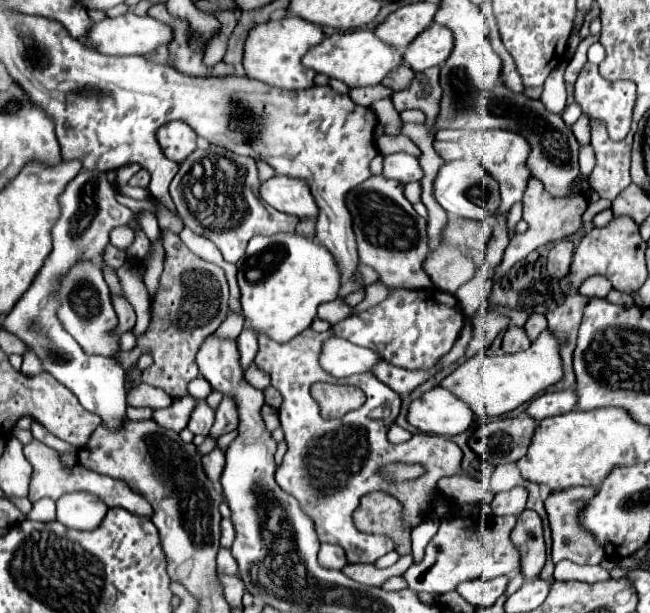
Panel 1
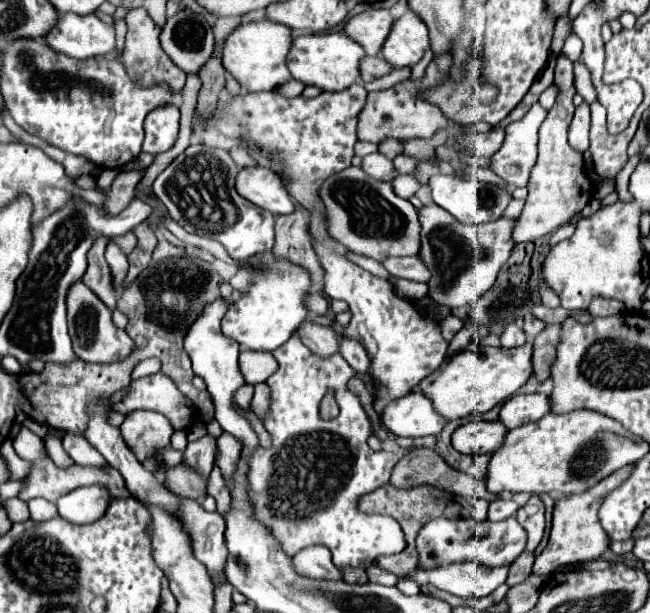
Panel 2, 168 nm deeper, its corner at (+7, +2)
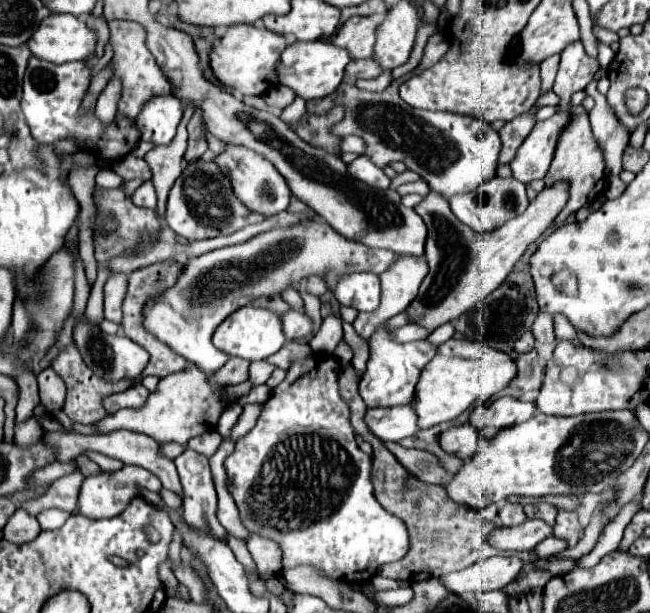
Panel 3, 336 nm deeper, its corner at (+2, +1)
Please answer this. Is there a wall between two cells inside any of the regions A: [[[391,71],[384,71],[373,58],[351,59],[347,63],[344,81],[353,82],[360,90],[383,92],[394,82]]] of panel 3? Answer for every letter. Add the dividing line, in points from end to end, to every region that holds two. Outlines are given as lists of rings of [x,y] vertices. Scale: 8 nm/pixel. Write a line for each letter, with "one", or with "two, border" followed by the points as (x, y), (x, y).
A: two, border (384, 71), (376, 77), (360, 78), (353, 82)

